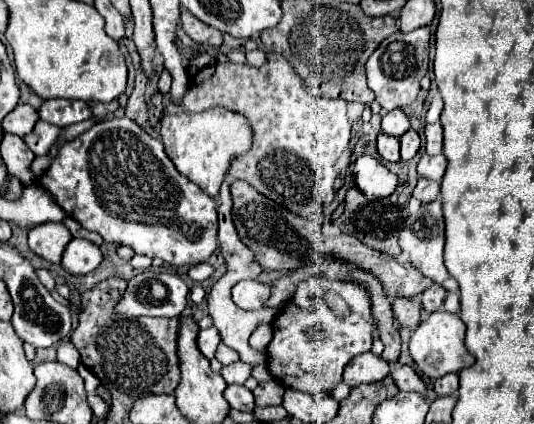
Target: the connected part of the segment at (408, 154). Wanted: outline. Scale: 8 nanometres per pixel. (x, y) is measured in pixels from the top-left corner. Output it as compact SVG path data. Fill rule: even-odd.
M409 129L409 131L401 137L401 159L403 159L403 161L409 161L411 157L417 155L419 147L421 147L421 139L419 139L417 131L415 131L415 129Z

